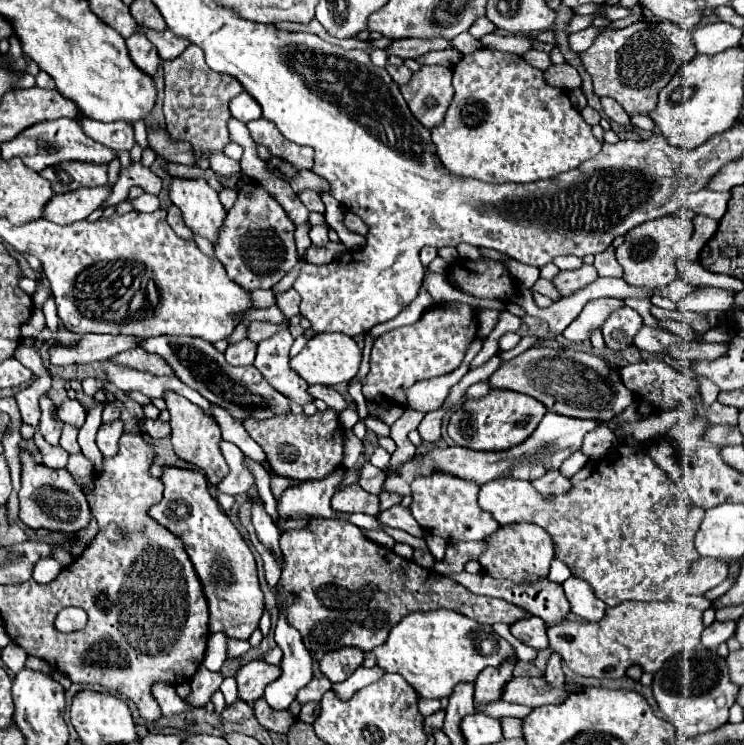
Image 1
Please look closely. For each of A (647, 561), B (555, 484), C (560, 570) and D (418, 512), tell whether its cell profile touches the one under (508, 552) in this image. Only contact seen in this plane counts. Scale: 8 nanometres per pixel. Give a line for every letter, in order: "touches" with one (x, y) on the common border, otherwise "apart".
A: touches (536, 525)
B: apart
C: touches (549, 567)
D: touches (491, 533)

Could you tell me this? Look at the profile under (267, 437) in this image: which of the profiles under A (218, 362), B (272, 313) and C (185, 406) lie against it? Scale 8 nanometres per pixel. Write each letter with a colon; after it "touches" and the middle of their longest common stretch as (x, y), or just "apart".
A: touches (266, 419)
B: apart
C: apart

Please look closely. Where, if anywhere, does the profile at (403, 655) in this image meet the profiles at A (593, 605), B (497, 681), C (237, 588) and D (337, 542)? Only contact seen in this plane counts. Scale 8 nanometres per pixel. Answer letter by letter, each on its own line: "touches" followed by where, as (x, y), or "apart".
A: apart
B: touches (493, 666)
C: apart
D: touches (429, 611)

